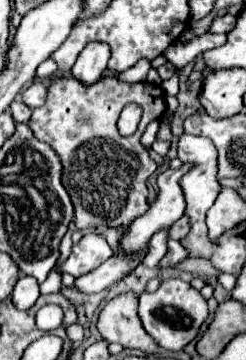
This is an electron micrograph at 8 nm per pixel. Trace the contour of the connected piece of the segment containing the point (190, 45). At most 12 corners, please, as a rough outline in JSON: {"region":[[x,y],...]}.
{"region":[[206,32],[190,42],[174,42],[164,56],[184,68],[198,54],[226,42],[226,34]]}

